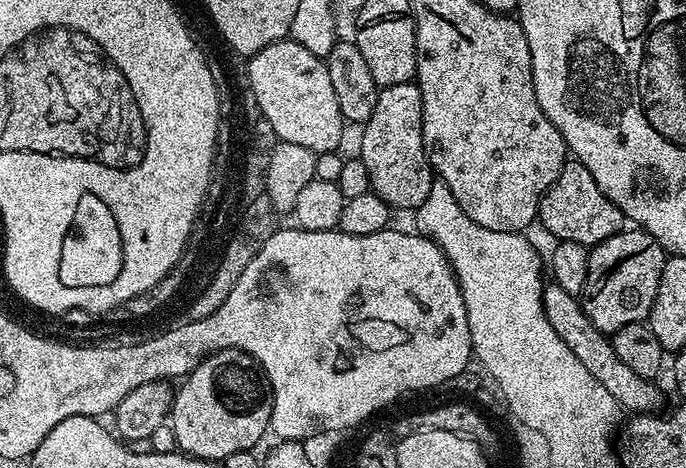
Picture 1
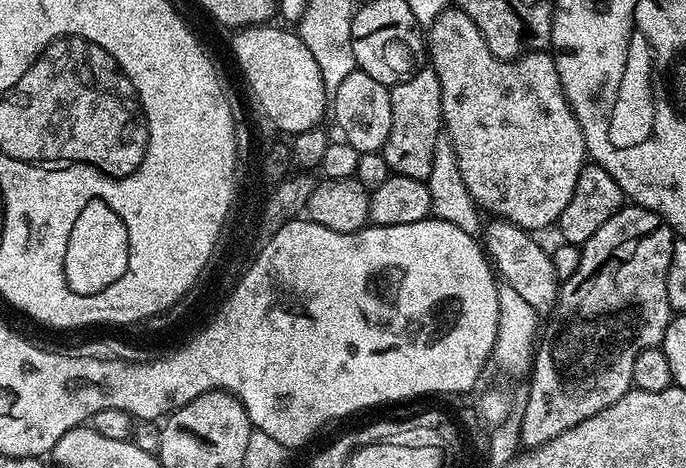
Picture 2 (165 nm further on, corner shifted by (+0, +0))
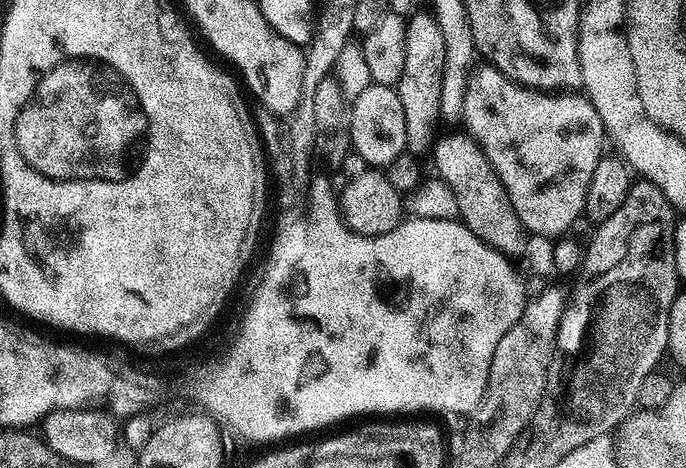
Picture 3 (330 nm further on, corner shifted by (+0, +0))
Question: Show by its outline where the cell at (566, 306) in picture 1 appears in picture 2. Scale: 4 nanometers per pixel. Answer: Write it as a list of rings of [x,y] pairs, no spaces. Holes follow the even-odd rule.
[[[492,218],[483,225],[482,246],[490,257],[499,279],[512,288],[537,314],[551,313],[560,294],[561,281],[554,274],[554,262],[549,249],[536,241],[537,237],[527,228],[519,228],[509,220]]]

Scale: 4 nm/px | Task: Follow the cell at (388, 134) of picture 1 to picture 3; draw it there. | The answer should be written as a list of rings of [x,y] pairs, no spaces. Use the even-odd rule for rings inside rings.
[[[419,10],[411,17],[407,17],[406,23],[406,62],[402,65],[402,78],[395,84],[398,98],[402,98],[402,114],[406,114],[406,149],[413,156],[420,158],[431,153],[434,141],[437,139],[436,124],[441,123],[440,103],[442,102],[442,70],[446,62],[446,42],[442,42],[442,34],[438,30],[436,21],[427,11]]]

